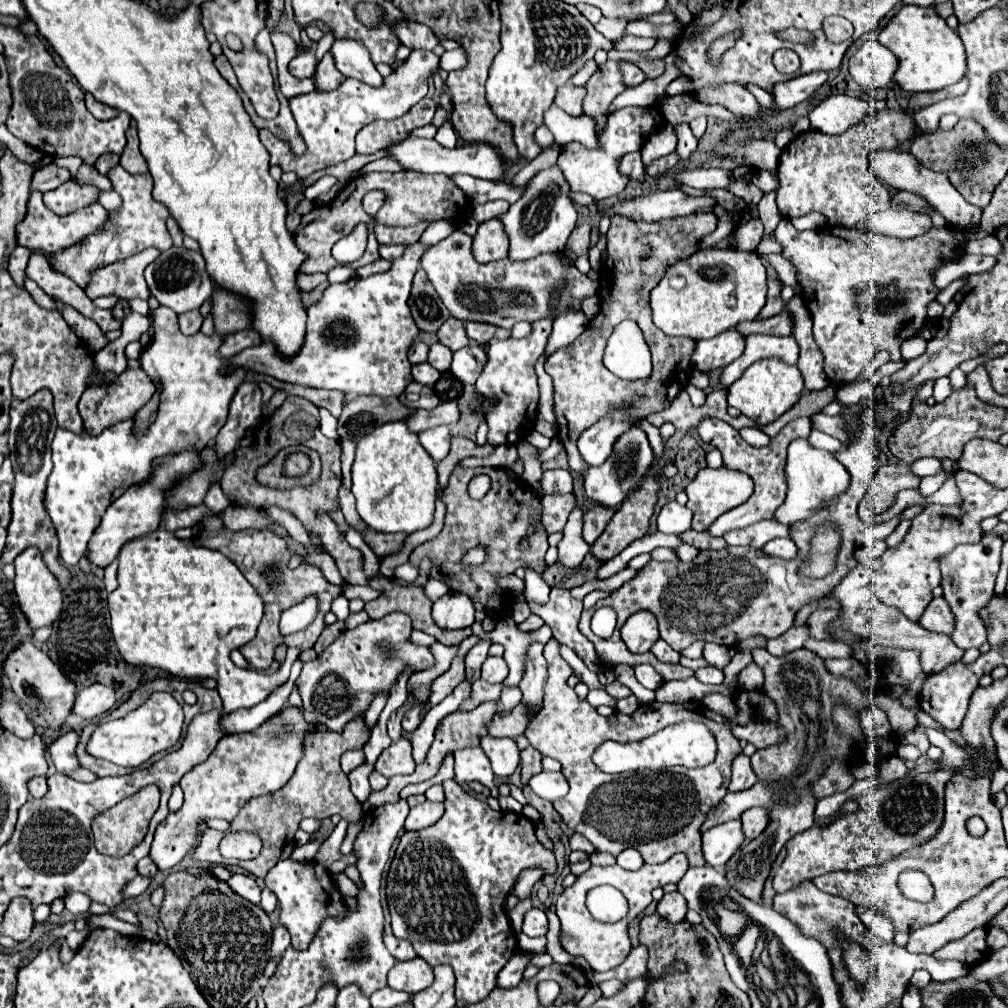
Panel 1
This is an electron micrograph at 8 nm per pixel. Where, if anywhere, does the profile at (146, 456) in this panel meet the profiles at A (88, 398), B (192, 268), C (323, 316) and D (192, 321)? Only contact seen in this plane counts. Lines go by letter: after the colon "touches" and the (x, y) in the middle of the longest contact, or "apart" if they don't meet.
A: touches (108, 427)
B: touches (170, 308)
C: touches (231, 370)
D: touches (181, 331)

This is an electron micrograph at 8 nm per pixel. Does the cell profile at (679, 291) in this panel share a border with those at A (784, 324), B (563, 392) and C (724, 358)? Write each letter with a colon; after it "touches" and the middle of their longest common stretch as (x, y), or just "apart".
A: touches (745, 321)
B: touches (650, 302)
C: touches (715, 335)

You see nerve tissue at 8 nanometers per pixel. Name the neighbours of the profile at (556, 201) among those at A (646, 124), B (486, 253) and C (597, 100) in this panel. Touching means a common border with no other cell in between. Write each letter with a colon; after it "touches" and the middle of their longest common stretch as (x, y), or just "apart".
A: touches (564, 177)
B: touches (505, 235)
C: apart

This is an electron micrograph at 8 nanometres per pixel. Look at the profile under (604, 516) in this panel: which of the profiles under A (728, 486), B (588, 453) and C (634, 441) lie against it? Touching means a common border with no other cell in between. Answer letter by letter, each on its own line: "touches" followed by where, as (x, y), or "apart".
A: apart
B: apart
C: touches (604, 505)

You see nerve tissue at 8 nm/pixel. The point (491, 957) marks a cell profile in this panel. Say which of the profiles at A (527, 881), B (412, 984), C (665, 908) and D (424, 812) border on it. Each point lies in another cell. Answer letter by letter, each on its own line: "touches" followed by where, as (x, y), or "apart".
A: touches (526, 869)
B: touches (425, 961)
C: apart
D: touches (428, 825)

